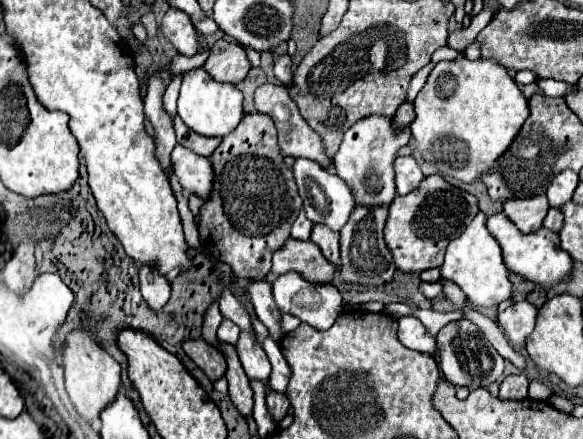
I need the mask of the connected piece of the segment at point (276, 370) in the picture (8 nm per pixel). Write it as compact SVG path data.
M270 336L262 342L262 348L272 365L272 372L270 372L270 378L268 378L268 384L272 390L278 390L278 392L286 392L286 386L288 386L288 380L290 380L290 368L286 359L284 358L280 345L278 342L273 341Z

